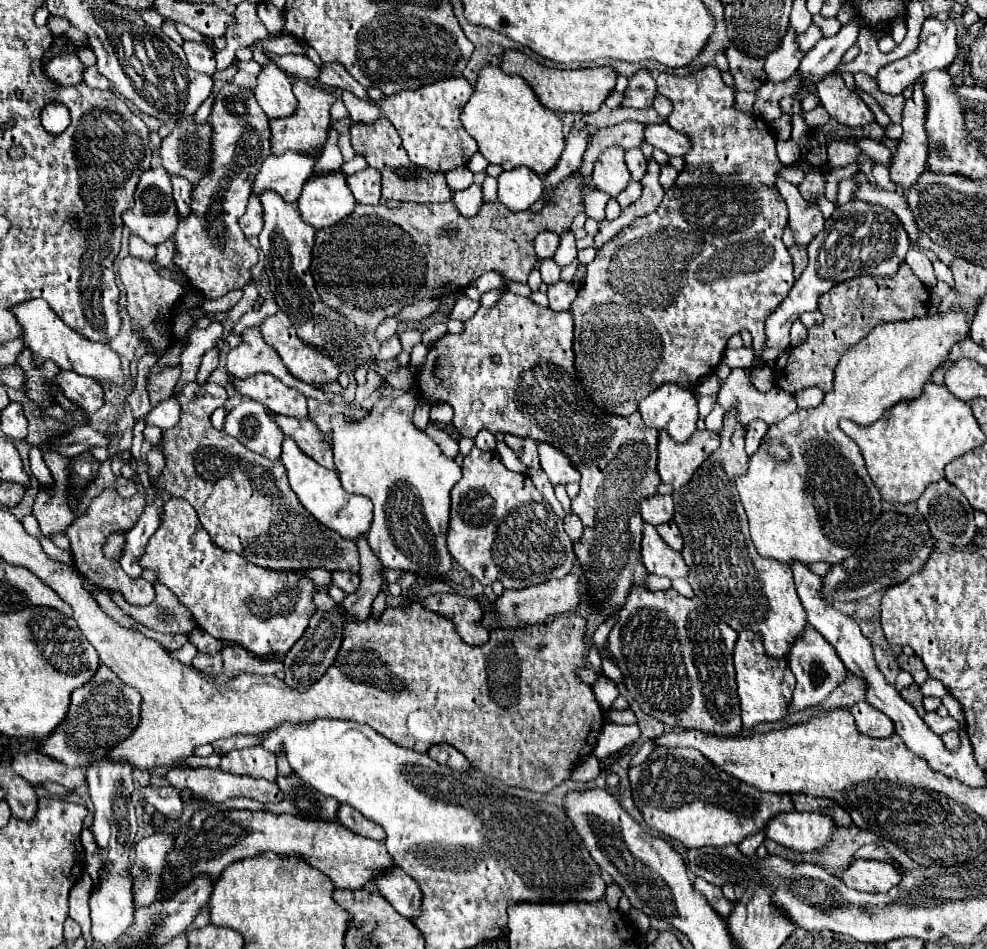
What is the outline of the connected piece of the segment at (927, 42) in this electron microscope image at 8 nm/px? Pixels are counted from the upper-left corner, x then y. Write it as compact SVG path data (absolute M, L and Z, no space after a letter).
M925 20L923 30L921 30L919 48L917 48L913 54L901 58L901 60L891 62L891 64L883 66L883 68L877 72L875 80L877 80L879 90L881 90L883 94L895 96L895 94L901 94L903 88L915 84L915 82L919 80L919 74L923 74L923 72L927 72L927 70L931 70L931 68L947 68L947 66L955 60L955 56L957 56L957 40L955 40L955 36L957 36L957 28L955 28L955 24L953 24L951 20L949 20L949 22Z

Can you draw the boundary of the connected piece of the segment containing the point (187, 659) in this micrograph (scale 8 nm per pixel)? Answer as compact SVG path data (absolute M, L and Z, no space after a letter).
M187 642L181 650L175 650L175 652L171 652L171 656L175 656L175 658L179 658L181 662L185 662L185 664L191 664L191 660L195 658L195 654L197 654L197 648L191 644L191 642Z

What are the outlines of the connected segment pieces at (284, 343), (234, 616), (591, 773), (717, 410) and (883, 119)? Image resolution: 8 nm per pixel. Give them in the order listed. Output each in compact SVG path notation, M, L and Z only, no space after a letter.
M279 312L279 314L269 316L259 328L261 328L261 332L263 332L265 342L271 344L271 346L277 350L277 354L279 354L281 360L285 362L287 370L289 370L295 378L299 378L299 380L303 380L303 382L307 382L307 384L311 384L311 386L315 386L315 388L321 388L323 384L337 380L337 376L339 376L339 366L337 366L333 360L327 360L327 356L321 356L321 352L319 352L317 348L311 348L311 346L307 346L307 344L301 344L301 340L299 340L297 334L295 334L295 328L293 328L291 320L289 320L285 314Z
M171 498L169 502L165 502L163 512L165 512L165 520L159 526L159 530L151 536L139 564L143 568L155 570L159 582L165 584L193 612L193 618L199 624L199 628L211 634L213 638L241 644L259 658L283 656L285 652L289 652L289 648L305 632L309 618L315 612L313 582L305 576L299 576L297 572L283 572L283 570L277 572L277 570L259 568L235 552L217 548L209 540L209 534L201 528L201 522L193 506L183 498Z
M592 754L575 767L575 770L571 772L571 780L573 782L589 782L589 780L595 780L599 774L601 774L599 760Z
M715 402L715 406L713 406L709 418L705 418L705 424L707 424L709 430L715 430L715 432L721 430L721 424L723 424L723 412L721 412L721 406L719 406L717 402Z
M858 89L856 93L861 96L862 100L874 113L876 121L881 125L883 129L885 129L891 123L889 116L887 116L887 114L882 110L876 100L873 97L869 96L866 92Z

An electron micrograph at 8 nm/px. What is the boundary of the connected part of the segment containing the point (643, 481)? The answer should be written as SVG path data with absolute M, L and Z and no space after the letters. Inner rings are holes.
M505 292L501 294L501 298L497 300L495 306L491 308L479 308L477 314L465 322L465 330L461 334L443 334L431 348L429 348L429 354L425 358L425 364L419 368L419 372L415 374L415 382L419 384L419 396L423 400L427 400L429 404L439 404L439 402L447 402L453 406L455 410L455 416L453 416L453 426L455 430L461 434L461 436L469 436L473 438L479 430L489 430L493 434L501 432L501 434L513 434L513 436L529 436L533 440L547 440L549 444L561 448L569 458L571 462L579 468L581 472L581 492L577 496L577 500L571 502L571 508L573 512L583 520L583 526L585 530L591 534L591 538L581 538L577 544L573 544L573 552L577 556L577 562L579 566L583 568L585 572L585 578L587 578L587 598L591 602L601 602L601 604L595 604L595 610L605 614L605 616L613 616L625 602L625 598L629 596L629 588L633 588L633 584L643 584L643 588L647 588L647 570L645 566L641 564L641 528L643 528L643 520L641 520L641 512L639 512L639 504L641 500L645 498L651 498L657 494L657 486L661 484L661 478L657 476L657 430L655 428L649 428L643 424L641 420L641 414L639 412L633 412L631 416L613 416L601 408L597 408L589 396L585 394L581 382L577 380L577 374L575 374L575 366L573 366L573 316L571 312L553 312L551 308L543 308L543 306L537 306L533 304L529 298L523 298L523 296L515 296L511 292ZM493 356L499 356L501 362L495 364L491 358Z

